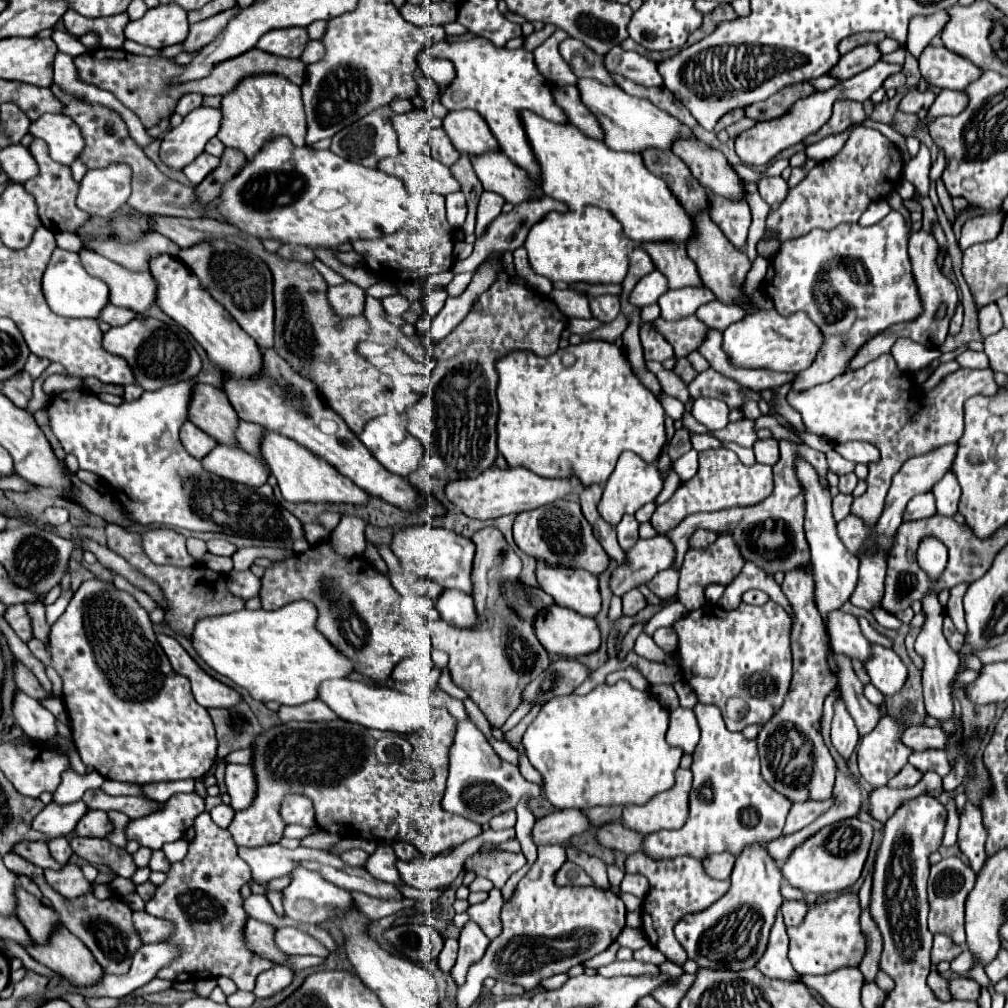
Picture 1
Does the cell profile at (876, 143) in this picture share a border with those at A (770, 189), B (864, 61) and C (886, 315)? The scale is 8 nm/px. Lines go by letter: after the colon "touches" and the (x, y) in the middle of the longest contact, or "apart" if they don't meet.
A: touches (787, 196)
B: apart
C: touches (820, 228)

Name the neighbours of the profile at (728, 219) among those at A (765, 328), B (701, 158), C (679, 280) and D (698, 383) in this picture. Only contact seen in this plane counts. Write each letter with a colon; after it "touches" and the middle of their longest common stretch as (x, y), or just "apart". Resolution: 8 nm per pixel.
A: apart
B: touches (726, 199)
C: apart
D: apart

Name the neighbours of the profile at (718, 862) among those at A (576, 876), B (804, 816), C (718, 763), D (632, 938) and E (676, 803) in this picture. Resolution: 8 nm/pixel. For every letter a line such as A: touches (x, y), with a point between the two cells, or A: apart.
A: apart
B: apart
C: touches (720, 852)
D: apart
E: apart

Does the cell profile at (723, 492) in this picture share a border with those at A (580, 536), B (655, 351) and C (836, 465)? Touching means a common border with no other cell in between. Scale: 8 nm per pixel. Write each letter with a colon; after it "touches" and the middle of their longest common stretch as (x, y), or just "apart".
A: apart
B: apart
C: apart

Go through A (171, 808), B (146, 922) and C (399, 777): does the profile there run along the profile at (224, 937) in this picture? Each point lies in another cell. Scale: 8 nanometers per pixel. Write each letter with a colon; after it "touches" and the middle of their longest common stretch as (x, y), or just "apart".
A: touches (194, 817)
B: touches (164, 918)
C: touches (232, 836)

